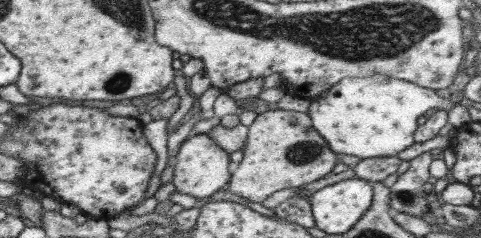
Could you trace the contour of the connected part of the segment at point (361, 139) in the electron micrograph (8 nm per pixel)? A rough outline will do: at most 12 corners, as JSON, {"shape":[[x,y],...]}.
{"shape":[[389,75],[315,91],[312,127],[359,159],[413,144],[455,103]]}

